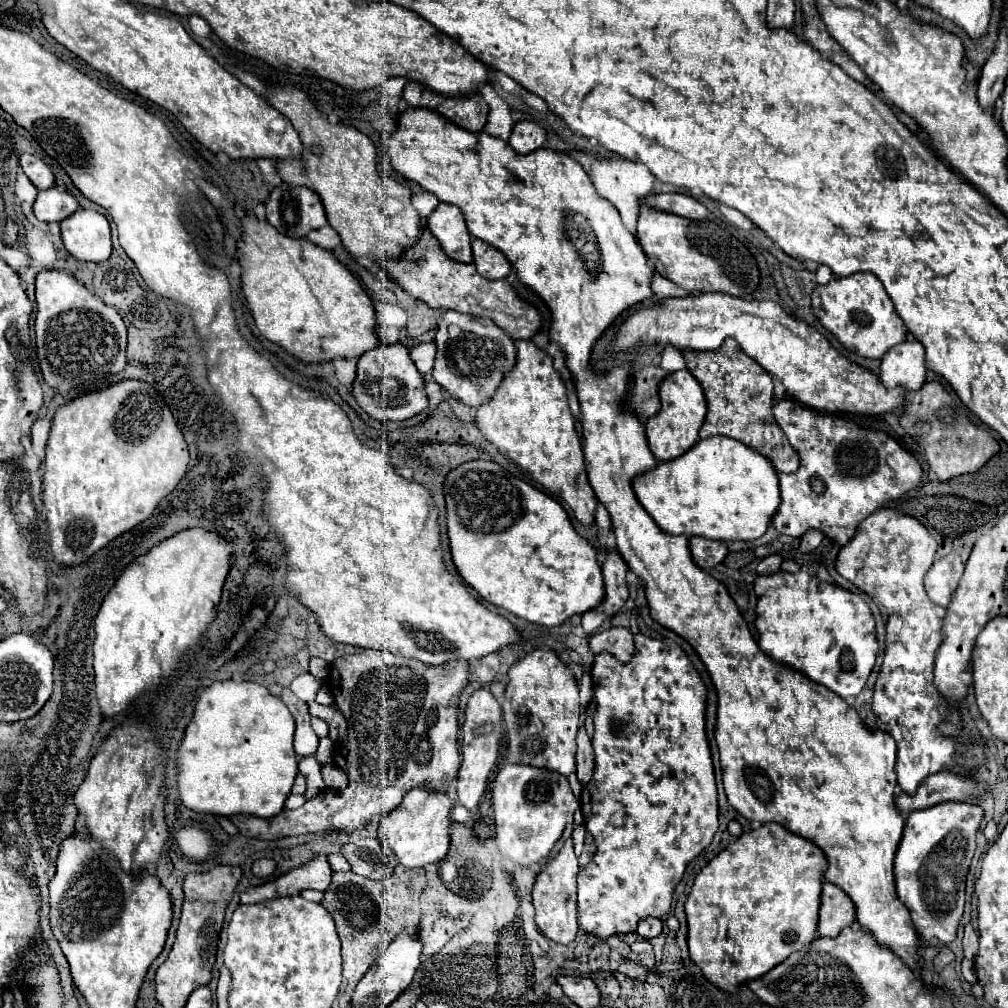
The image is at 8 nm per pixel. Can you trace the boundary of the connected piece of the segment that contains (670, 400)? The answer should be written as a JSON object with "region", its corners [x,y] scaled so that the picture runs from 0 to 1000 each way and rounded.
{"region":[[[684,366],[664,370],[656,378],[654,396],[656,396],[656,406],[652,412],[642,416],[640,432],[642,432],[644,445],[650,451],[650,455],[664,457],[664,455],[678,451],[693,436],[693,426],[701,410],[701,400],[699,400],[699,390],[697,390],[695,380],[691,380],[691,376],[684,370]]]}

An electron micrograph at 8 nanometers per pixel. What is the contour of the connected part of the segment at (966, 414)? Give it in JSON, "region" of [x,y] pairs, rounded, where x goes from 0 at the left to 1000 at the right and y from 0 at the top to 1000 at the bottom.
{"region":[[[920,378],[912,388],[900,390],[894,424],[918,447],[920,459],[932,477],[939,477],[957,469],[967,469],[991,447],[991,438],[987,430],[973,420],[969,422],[965,410],[934,378]]]}

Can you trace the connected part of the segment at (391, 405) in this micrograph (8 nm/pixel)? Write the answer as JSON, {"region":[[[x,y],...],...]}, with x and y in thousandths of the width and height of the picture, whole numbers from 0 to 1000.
{"region":[[[382,340],[380,344],[368,346],[356,354],[350,394],[364,412],[378,418],[402,418],[424,404],[420,372],[414,368],[400,340]]]}

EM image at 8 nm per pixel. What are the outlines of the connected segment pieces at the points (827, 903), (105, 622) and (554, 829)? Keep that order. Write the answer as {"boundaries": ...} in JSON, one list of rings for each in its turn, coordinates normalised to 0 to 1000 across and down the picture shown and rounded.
{"boundaries":[[[[816,876],[814,898],[813,898],[813,920],[814,930],[830,930],[836,920],[848,914],[846,894],[826,876]]],[[[189,523],[188,527],[178,527],[176,531],[170,531],[170,535],[156,539],[152,545],[122,564],[108,590],[102,594],[94,614],[96,634],[92,638],[92,664],[96,693],[104,711],[124,705],[138,689],[156,682],[162,674],[170,674],[174,670],[182,648],[195,640],[201,626],[205,626],[207,618],[213,614],[213,602],[219,594],[223,572],[229,564],[229,551],[231,541],[213,527]]],[[[501,759],[489,775],[491,836],[499,850],[519,860],[537,858],[574,801],[563,771],[521,759]]]]}

